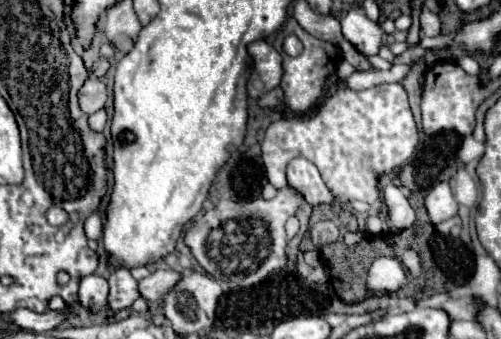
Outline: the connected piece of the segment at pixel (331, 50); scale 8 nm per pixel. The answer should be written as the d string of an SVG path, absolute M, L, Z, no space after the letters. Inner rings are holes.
M290 17L290 19L284 23L284 27L276 33L276 37L272 39L272 47L282 55L284 77L282 77L282 81L280 81L280 87L282 87L282 91L284 91L284 105L286 105L292 113L306 113L306 111L310 111L310 107L314 107L316 101L320 101L322 89L324 89L324 83L326 83L328 75L336 73L336 67L338 67L340 61L342 61L340 49L338 49L334 43L316 39L314 35L310 35L308 31L304 31L294 17ZM288 35L296 35L296 37L300 37L300 41L304 43L304 51L302 51L298 57L288 57L288 55L284 55L284 51L282 51L282 41L284 41L284 37L288 37Z

